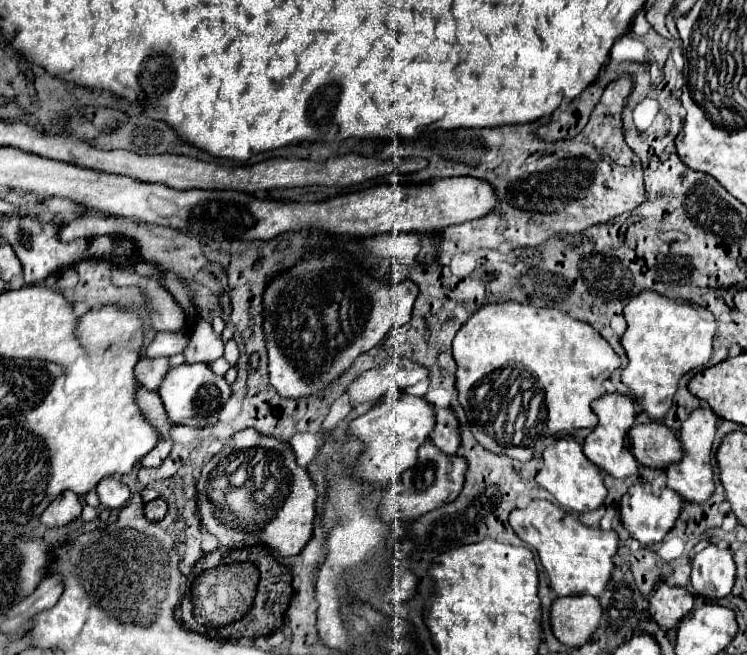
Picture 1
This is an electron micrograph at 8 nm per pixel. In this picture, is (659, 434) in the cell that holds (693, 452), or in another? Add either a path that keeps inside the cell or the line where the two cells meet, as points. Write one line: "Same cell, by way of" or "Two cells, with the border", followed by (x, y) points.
Two cells, with the border (665, 469), (668, 469), (673, 463), (680, 462), (680, 460), (682, 459), (683, 452), (681, 451), (680, 439), (677, 437), (677, 433)

